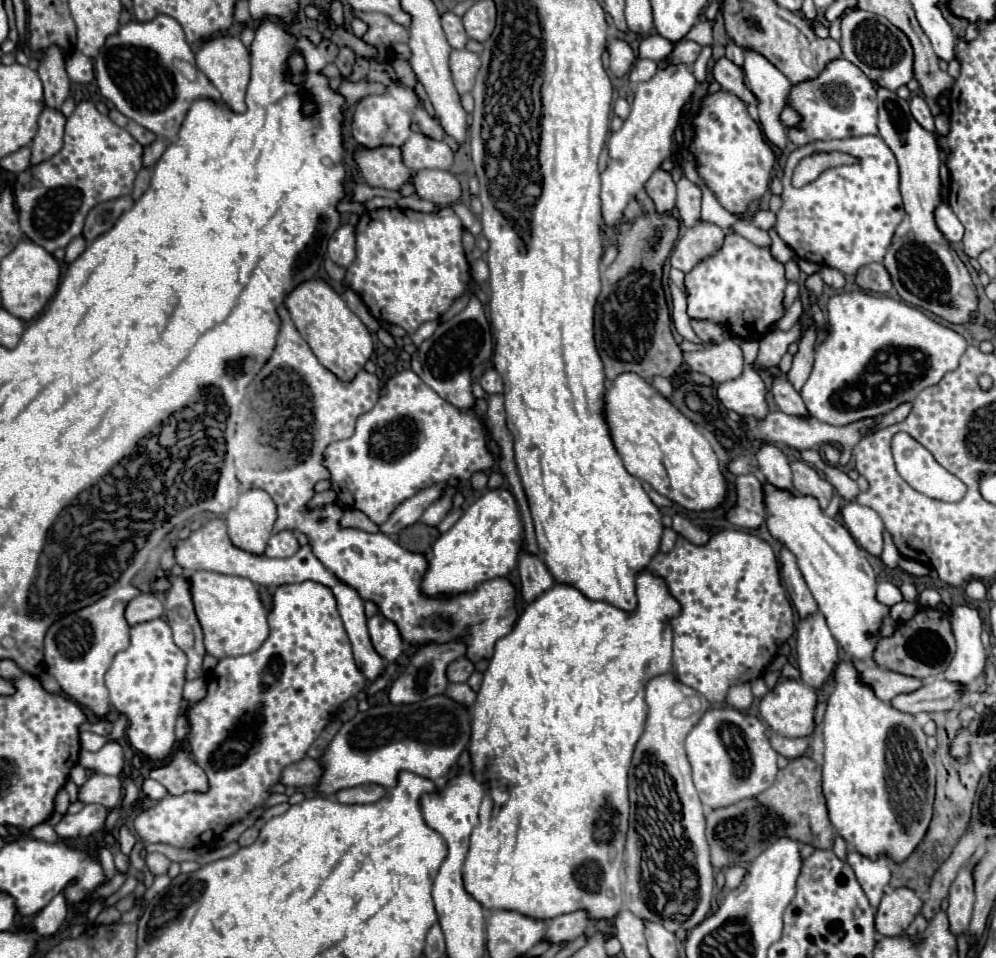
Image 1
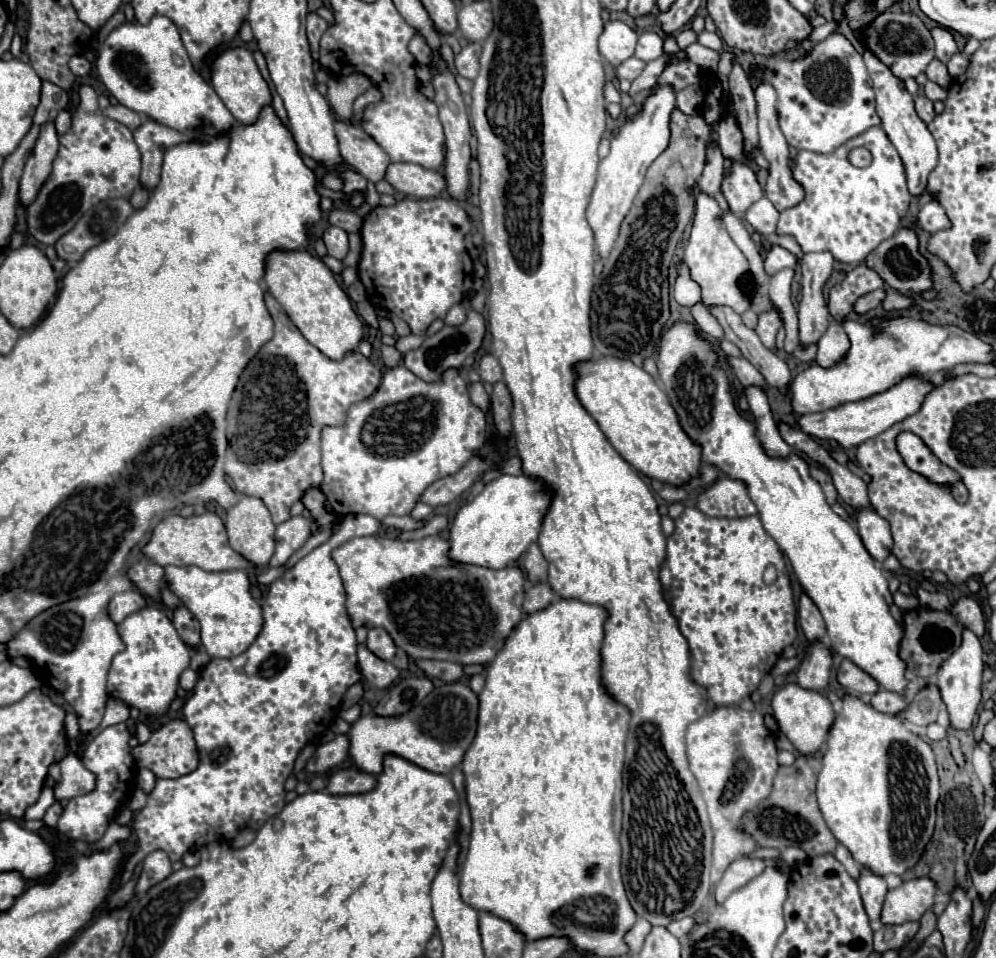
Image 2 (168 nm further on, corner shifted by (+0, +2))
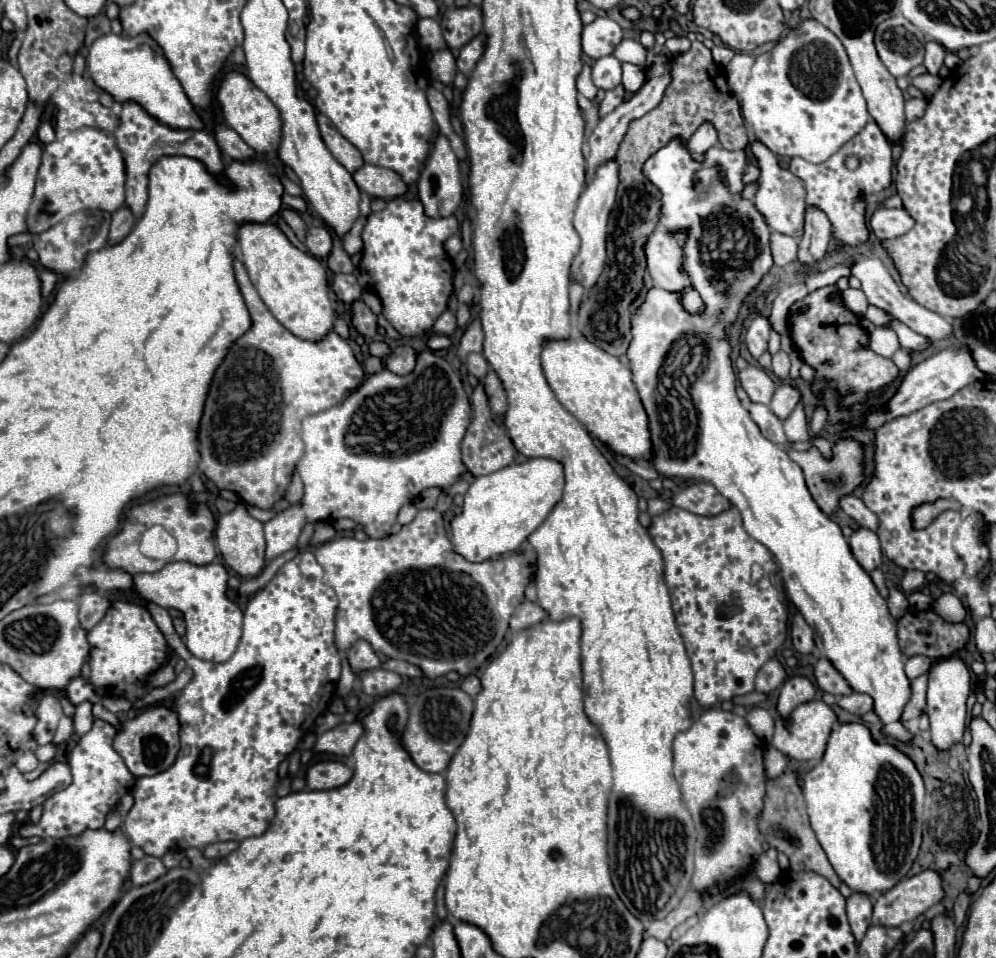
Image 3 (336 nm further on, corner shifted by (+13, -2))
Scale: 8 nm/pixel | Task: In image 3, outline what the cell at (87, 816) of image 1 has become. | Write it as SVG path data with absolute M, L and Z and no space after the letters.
M95 721L93 729L85 733L67 753L67 761L71 767L73 781L65 789L53 793L43 803L43 815L37 825L21 825L21 837L67 837L81 835L85 829L101 829L105 823L105 815L119 803L123 795L127 795L135 785L135 775L127 769L123 757L113 749L115 727L105 721Z

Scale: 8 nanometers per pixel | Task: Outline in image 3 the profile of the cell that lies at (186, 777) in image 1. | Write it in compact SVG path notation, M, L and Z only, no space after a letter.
M165 705L145 707L143 713L139 713L135 719L127 719L121 723L121 727L117 729L113 747L125 759L129 771L135 777L157 775L157 773L169 769L169 765L173 765L173 761L179 753L179 719L177 719L177 713L167 709Z

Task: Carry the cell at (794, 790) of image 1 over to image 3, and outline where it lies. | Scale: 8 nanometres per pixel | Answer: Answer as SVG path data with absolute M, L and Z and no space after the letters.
M783 773L781 777L777 777L777 779L773 779L773 781L767 779L765 809L763 809L761 817L759 817L759 829L761 829L761 833L763 833L763 839L765 839L771 847L775 847L777 851L781 851L781 853L785 853L785 855L789 857L789 861L791 861L791 871L815 871L815 873L827 877L833 887L839 887L839 885L841 885L841 879L837 877L837 873L835 873L835 877L833 877L833 867L829 865L829 859L825 857L825 851L821 849L819 841L817 841L817 837L815 837L815 833L813 833L813 829L811 829L811 825L809 825L809 815L807 815L807 809L805 809L805 799L803 799L803 793L801 793L801 789L799 789L799 785L797 785L795 773Z

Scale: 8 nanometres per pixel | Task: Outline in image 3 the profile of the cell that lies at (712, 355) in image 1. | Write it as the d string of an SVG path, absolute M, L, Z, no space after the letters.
M753 365L739 371L739 381L741 381L741 387L747 391L747 395L751 397L751 401L763 403L763 405L771 401L773 391L777 387L761 367L753 367Z

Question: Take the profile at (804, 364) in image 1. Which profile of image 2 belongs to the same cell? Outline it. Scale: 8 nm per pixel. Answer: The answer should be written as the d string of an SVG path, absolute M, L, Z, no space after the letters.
M806 253L802 257L802 299L798 305L800 345L816 343L828 327L828 307L824 285L834 271L830 253Z

